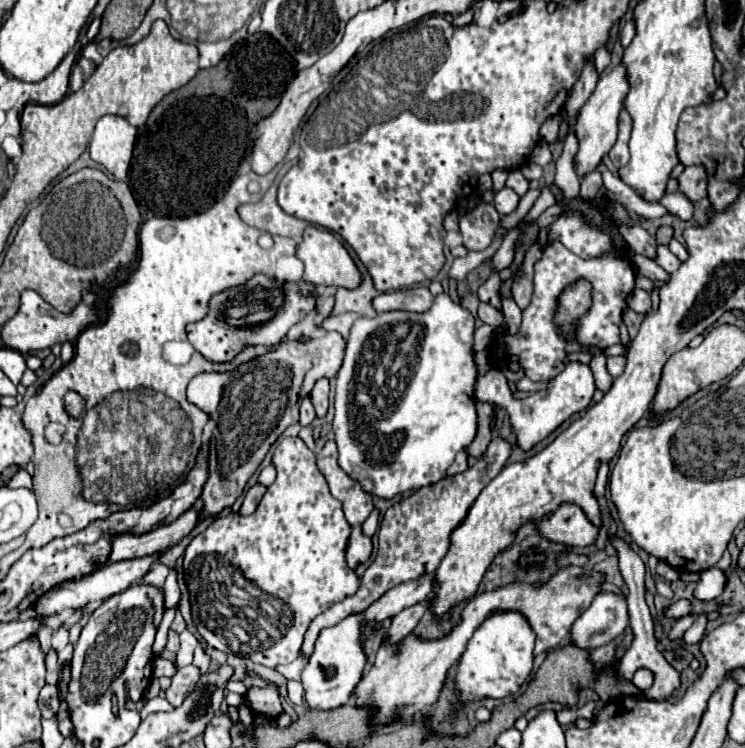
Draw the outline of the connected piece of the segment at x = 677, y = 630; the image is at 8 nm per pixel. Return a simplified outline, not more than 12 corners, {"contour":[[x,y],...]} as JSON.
{"contour":[[698,616],[680,618],[668,632],[670,640],[682,640],[686,628],[692,626],[692,622]]}

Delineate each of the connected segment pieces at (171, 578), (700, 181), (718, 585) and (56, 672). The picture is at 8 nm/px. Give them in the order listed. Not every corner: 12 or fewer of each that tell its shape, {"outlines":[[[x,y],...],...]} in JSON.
{"outlines":[[[176,572],[168,574],[164,592],[164,610],[174,608],[180,600]],[[688,166],[678,176],[678,192],[692,204],[706,198],[706,172]],[[720,568],[702,572],[694,596],[714,600],[726,584]],[[56,652],[46,654],[46,682],[56,684],[60,666],[56,662]]]}

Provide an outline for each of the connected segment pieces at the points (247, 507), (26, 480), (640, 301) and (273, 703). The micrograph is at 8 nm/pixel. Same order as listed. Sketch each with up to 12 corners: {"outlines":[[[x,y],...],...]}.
{"outlines":[[[254,484],[242,502],[240,514],[252,514],[266,494],[266,486]],[[26,468],[14,474],[8,482],[10,488],[30,488],[32,476]],[[632,290],[626,298],[628,308],[638,314],[652,310],[650,292]],[[272,684],[246,692],[252,712],[276,718],[282,712]]]}

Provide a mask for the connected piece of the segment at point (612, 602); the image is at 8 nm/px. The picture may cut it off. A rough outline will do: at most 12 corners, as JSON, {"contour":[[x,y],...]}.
{"contour":[[600,592],[570,642],[594,650],[618,638],[626,598]]}

